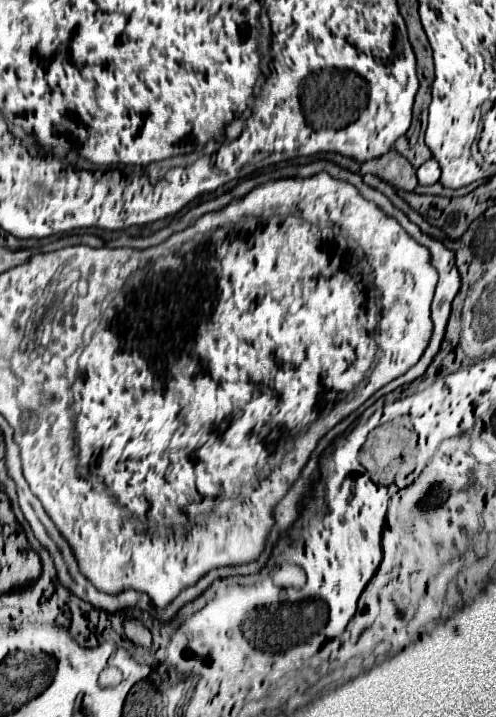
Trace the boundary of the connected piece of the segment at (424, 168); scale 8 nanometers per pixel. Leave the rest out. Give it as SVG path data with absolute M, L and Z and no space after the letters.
M434 158L426 160L420 168L418 168L418 184L420 186L430 186L430 184L436 184L438 178L440 178L440 166L436 164Z

